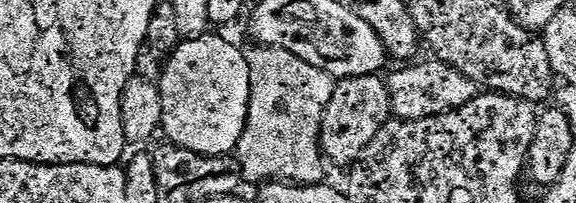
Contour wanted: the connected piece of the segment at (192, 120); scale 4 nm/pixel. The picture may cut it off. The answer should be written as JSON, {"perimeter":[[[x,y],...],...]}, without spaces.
{"perimeter":[[[205,34],[197,40],[184,40],[164,64],[164,73],[158,79],[162,94],[162,132],[171,143],[203,156],[226,156],[235,153],[248,121],[250,102],[250,66],[243,51],[220,36]]]}

